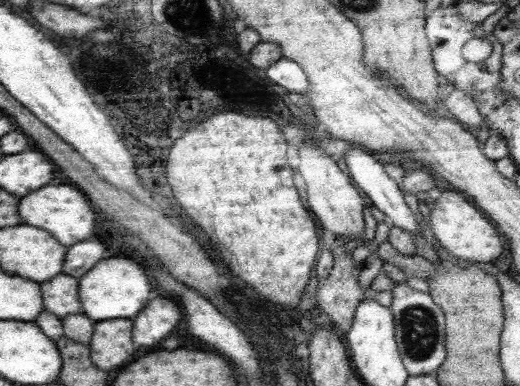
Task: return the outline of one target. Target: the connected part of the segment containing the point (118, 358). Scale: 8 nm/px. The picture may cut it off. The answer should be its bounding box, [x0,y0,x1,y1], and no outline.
[88,318,136,370]

